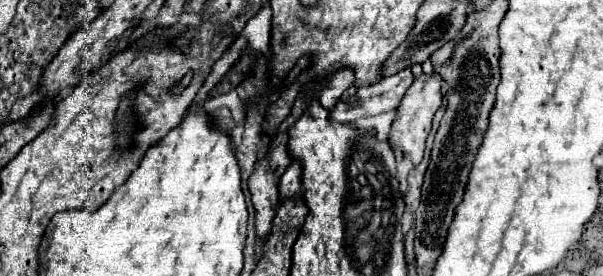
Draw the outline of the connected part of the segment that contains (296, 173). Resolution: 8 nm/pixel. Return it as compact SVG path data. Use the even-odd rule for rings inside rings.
M293 159L291 165L285 169L281 181L279 181L279 193L281 193L281 199L287 199L287 197L293 197L295 193L301 191L301 161L299 159Z

